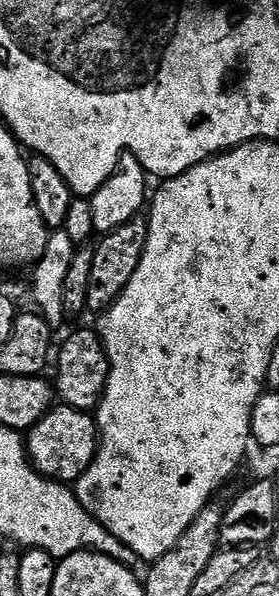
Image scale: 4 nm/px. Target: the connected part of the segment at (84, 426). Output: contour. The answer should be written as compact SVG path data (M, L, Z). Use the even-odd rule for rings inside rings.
M60 404L30 429L25 444L30 462L41 476L51 481L75 483L93 463L100 440L99 422L90 412Z

